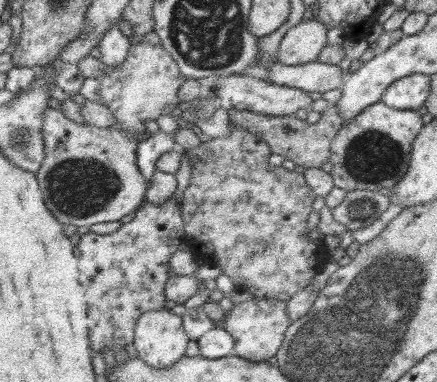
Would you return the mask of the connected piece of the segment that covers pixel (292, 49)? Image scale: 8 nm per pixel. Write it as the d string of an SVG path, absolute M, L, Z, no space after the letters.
M315 18L301 20L283 35L276 61L296 66L315 62L327 44L327 31Z

